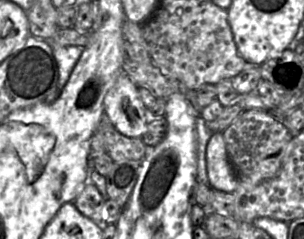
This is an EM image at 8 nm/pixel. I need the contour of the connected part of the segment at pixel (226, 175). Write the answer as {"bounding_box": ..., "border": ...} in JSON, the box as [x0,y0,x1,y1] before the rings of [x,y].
{"bounding_box":[206,132,239,193],"border":[[[220,132],[211,135],[206,149],[208,184],[211,188],[233,193],[239,180],[229,160],[226,142]]]}

